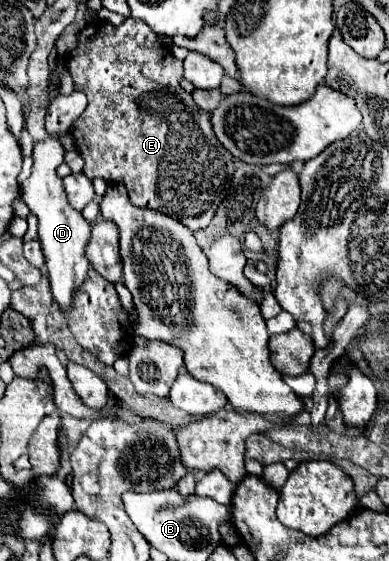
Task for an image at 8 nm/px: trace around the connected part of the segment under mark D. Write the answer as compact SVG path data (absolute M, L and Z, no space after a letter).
M47 137L43 141L35 141L31 177L27 177L21 183L21 199L27 203L29 211L39 219L39 239L45 253L45 265L49 271L51 293L53 293L53 299L59 303L61 311L67 313L67 307L71 307L71 297L75 295L75 289L87 277L89 261L85 257L85 245L87 245L91 227L85 221L83 213L69 205L65 197L63 181L55 173L55 169L65 161L63 155L65 155L65 149L61 147L59 139Z

